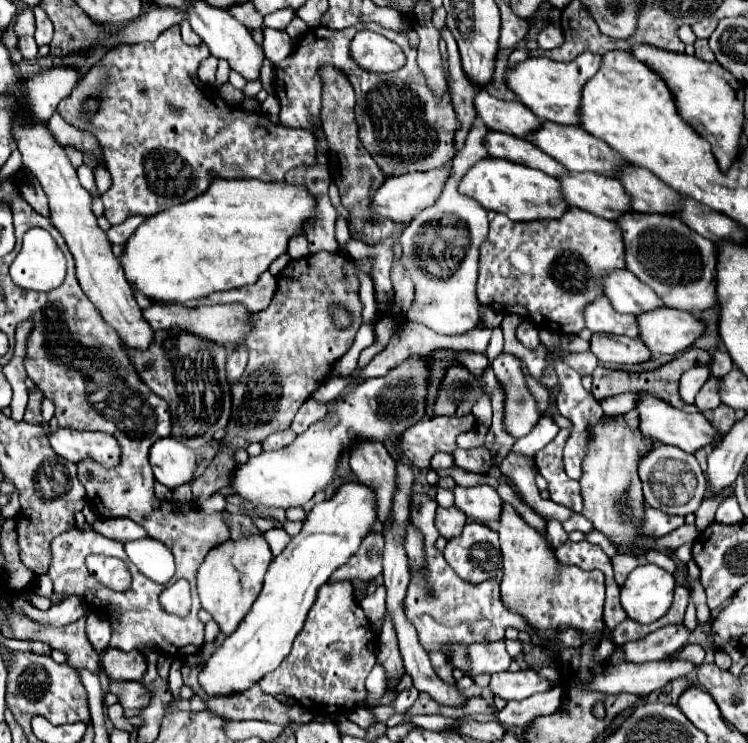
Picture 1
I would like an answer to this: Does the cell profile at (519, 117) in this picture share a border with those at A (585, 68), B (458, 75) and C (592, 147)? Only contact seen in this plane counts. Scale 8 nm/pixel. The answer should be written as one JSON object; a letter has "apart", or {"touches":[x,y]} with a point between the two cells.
{"A":{"touches":[530,110]},"B":{"touches":[473,102]},"C":{"touches":[535,130]}}

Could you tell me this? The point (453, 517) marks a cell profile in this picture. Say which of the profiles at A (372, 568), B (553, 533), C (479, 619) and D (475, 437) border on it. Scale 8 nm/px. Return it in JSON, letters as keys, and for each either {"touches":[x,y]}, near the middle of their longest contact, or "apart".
{"A":"apart","B":"apart","C":{"touches":[434,523]},"D":"apart"}

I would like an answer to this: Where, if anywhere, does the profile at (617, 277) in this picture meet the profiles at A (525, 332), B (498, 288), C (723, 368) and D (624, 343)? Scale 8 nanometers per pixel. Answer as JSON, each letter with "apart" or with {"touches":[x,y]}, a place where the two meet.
{"A":"apart","B":{"touches":[606,275]},"C":"apart","D":"apart"}

